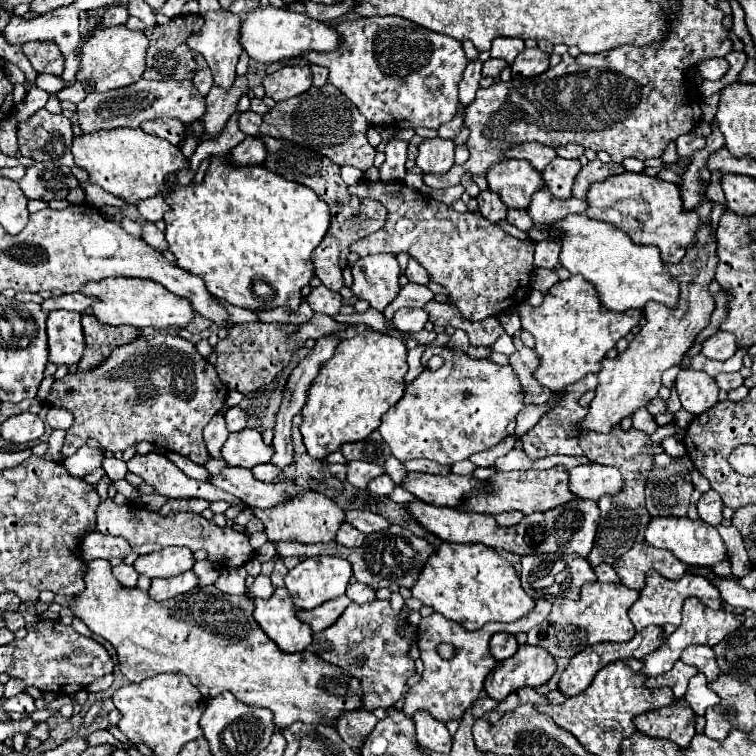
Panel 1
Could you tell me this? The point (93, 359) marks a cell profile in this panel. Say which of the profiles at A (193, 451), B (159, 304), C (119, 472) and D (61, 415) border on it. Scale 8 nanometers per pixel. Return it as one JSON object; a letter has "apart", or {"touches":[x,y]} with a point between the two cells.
{"A":{"touches":[109,355]},"B":{"touches":[114,325]},"C":"apart","D":"apart"}

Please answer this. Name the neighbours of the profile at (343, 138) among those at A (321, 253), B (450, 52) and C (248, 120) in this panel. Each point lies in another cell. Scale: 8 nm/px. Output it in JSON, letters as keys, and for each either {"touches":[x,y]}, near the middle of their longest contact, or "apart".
{"A":{"touches":[305,147]},"B":{"touches":[351,101]},"C":{"touches":[259,127]}}

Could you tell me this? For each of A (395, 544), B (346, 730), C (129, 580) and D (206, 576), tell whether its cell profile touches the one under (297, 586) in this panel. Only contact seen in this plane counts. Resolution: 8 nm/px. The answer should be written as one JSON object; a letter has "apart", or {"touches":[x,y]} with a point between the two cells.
{"A":{"touches":[336,556]},"B":"apart","C":"apart","D":"apart"}

